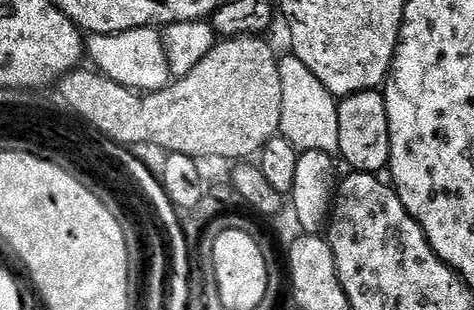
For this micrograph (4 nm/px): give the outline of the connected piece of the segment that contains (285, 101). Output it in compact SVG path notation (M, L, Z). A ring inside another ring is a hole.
M294 54L279 60L281 74L281 122L279 132L300 153L305 151L323 151L338 153L337 97L317 79L309 66L301 62Z

